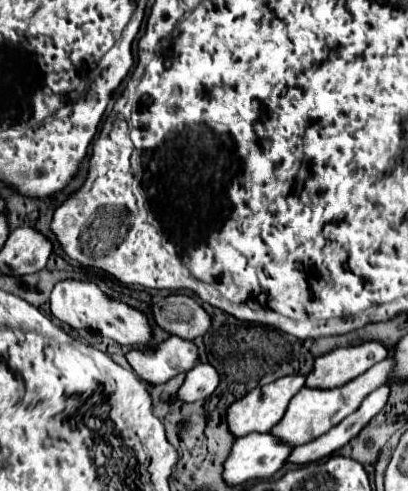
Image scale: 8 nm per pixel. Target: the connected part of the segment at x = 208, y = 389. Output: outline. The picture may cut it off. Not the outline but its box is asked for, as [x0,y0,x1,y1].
[177,364,219,402]

